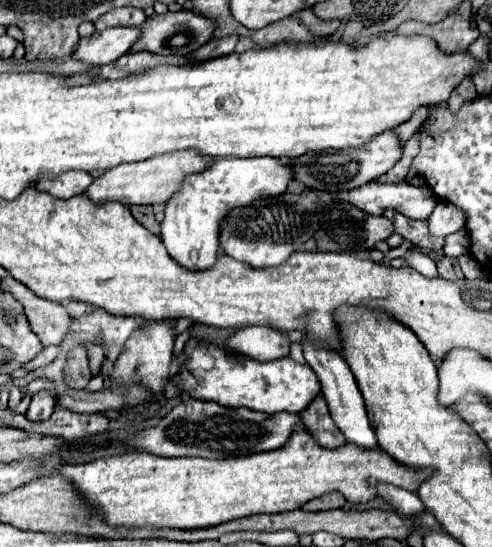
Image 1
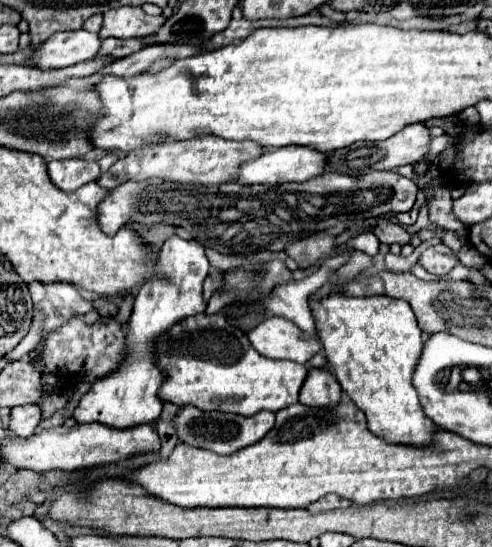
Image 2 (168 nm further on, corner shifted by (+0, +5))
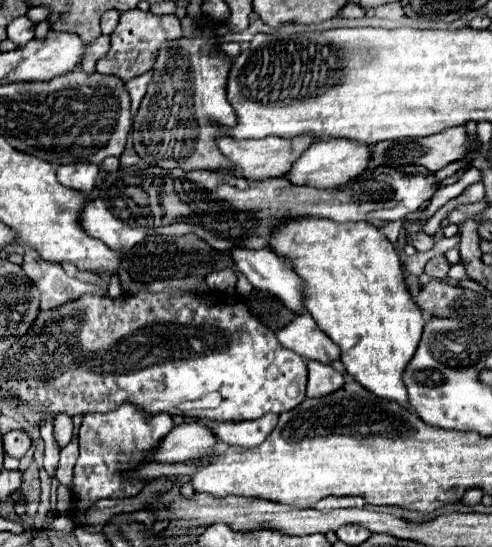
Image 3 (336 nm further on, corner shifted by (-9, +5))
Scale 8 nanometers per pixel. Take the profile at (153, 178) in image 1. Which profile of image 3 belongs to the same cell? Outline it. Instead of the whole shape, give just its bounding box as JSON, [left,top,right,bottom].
[218,134,316,180]

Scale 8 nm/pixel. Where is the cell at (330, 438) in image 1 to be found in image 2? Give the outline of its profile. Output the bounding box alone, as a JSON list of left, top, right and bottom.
[299,370,341,406]

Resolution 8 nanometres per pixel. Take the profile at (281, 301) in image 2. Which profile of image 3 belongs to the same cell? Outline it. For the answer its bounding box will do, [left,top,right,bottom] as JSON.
[232,246,302,314]

